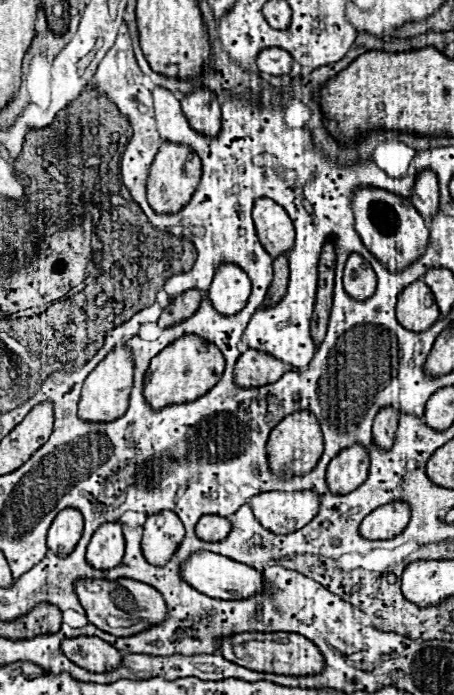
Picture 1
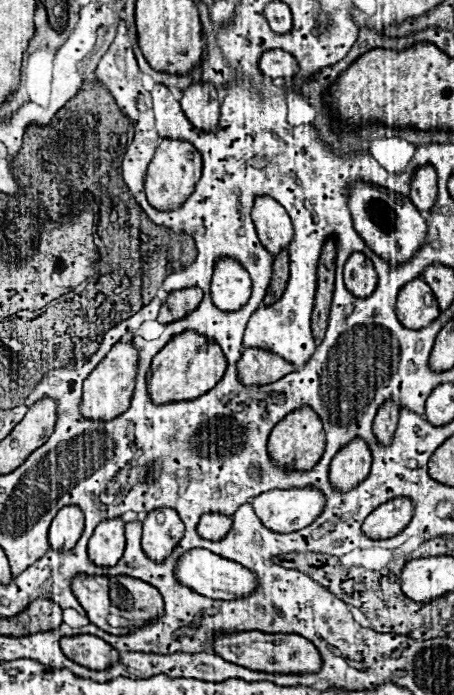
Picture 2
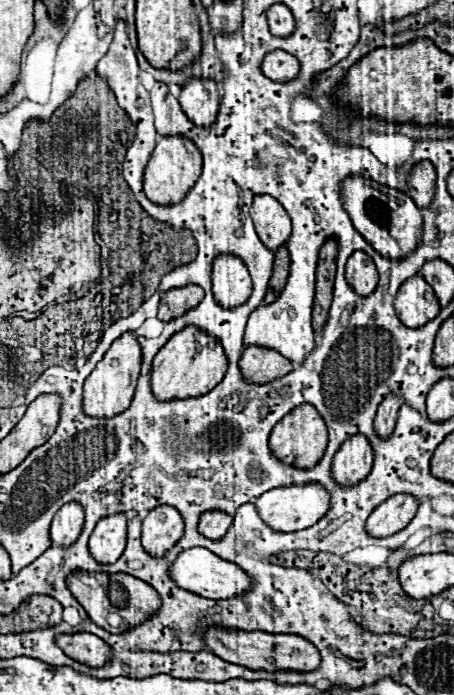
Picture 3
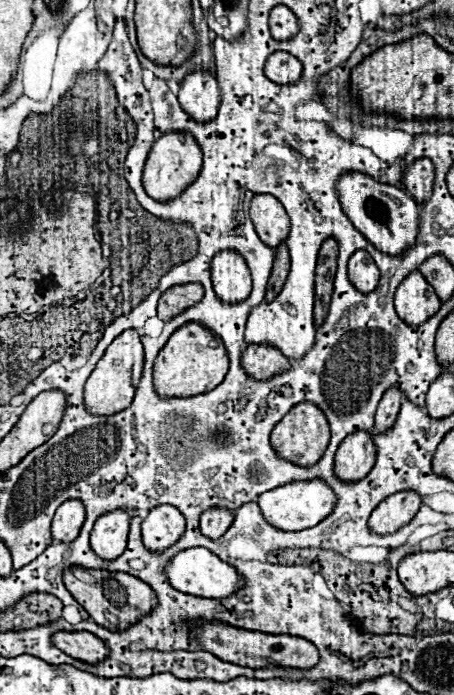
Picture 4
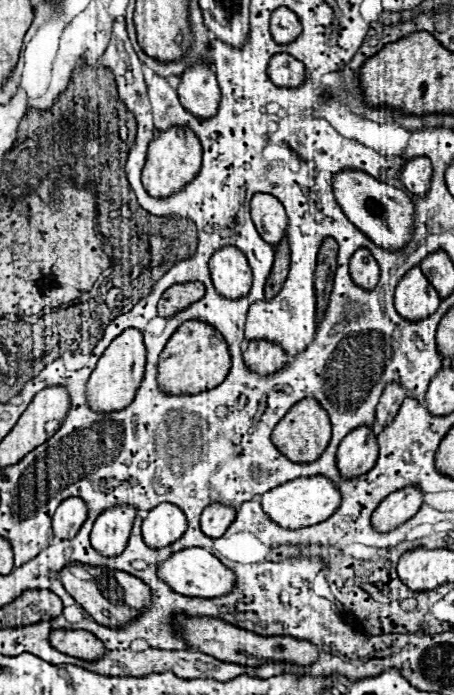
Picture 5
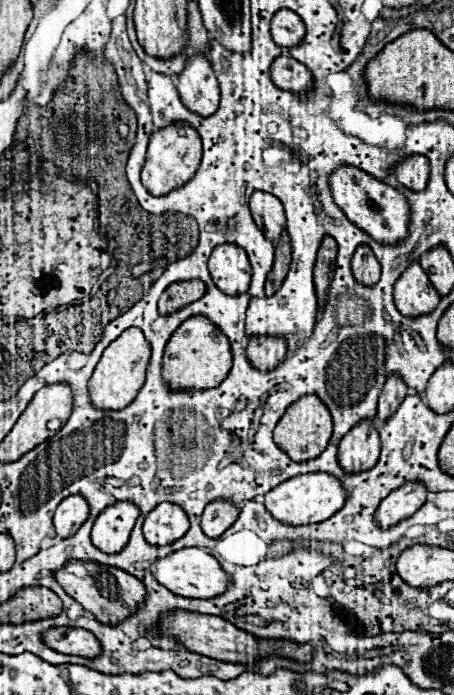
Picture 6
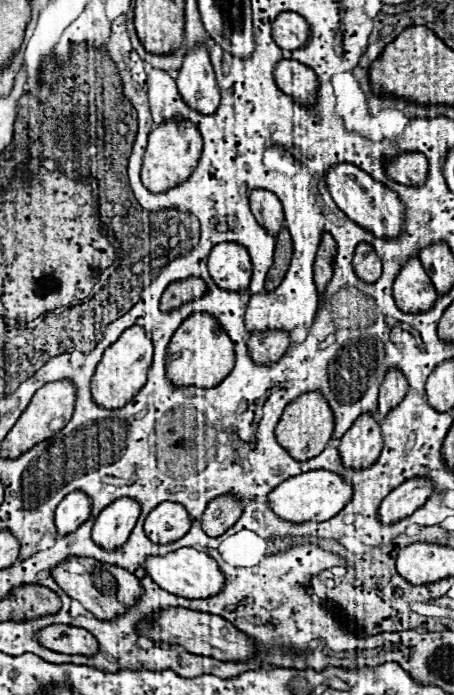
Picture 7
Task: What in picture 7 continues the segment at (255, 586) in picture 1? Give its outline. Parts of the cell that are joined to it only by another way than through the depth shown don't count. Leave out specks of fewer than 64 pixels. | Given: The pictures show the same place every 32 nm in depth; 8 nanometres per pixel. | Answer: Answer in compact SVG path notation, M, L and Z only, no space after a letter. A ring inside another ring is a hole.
M180 548L168 552L166 556L148 556L144 570L162 590L190 600L214 596L220 592L220 588L224 588L224 574L220 572L218 564L208 554L196 548Z

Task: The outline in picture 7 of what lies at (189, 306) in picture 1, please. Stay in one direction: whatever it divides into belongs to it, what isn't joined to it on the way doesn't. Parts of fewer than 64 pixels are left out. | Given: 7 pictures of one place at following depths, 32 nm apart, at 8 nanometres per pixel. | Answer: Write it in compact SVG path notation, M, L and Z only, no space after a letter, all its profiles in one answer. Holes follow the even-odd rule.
M184 278L184 280L176 280L172 282L160 300L160 310L168 312L172 308L178 308L180 304L188 302L188 300L196 300L200 296L204 296L206 292L206 284L202 278Z

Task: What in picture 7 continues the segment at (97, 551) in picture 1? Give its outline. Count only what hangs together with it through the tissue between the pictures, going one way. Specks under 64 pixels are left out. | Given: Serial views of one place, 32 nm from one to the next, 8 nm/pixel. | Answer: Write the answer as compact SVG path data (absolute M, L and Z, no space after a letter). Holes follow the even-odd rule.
M134 498L114 500L96 518L94 528L92 528L92 538L102 548L108 548L108 550L120 548L120 544L128 540L140 512L142 512L142 506Z

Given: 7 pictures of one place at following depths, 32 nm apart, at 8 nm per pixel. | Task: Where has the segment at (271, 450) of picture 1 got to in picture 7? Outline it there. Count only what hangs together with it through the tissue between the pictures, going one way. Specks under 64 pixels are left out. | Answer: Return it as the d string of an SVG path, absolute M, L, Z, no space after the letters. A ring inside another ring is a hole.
M320 390L304 392L296 400L292 400L286 406L286 410L274 430L278 444L282 448L286 448L290 452L290 456L296 460L310 460L310 458L318 456L326 448L328 440L332 438L332 432L334 432L334 414Z

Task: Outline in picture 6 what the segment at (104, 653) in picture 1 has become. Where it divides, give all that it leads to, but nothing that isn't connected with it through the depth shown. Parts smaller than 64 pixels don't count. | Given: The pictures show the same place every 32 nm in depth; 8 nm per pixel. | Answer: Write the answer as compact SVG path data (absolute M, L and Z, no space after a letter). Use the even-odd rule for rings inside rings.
M66 626L48 628L42 634L42 640L48 648L70 654L70 656L92 658L102 652L100 642L94 638L94 634L90 634L84 628L66 628Z

